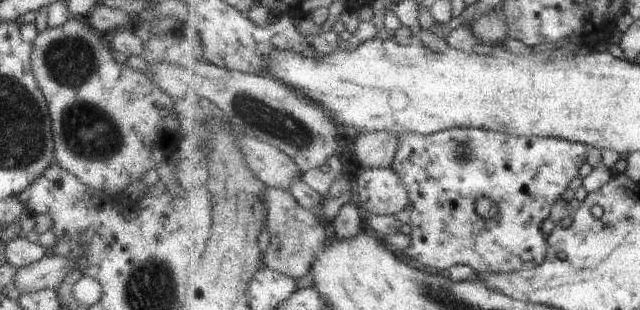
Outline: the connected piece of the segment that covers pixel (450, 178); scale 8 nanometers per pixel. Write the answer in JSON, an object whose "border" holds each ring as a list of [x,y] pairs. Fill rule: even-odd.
{"border":[[[455,127],[435,133],[432,135],[422,135],[419,133],[403,133],[399,140],[399,148],[392,161],[392,169],[400,175],[408,190],[413,209],[411,210],[411,243],[410,246],[399,251],[405,254],[406,258],[421,264],[425,268],[435,270],[437,272],[445,272],[447,268],[455,266],[455,264],[468,265],[474,273],[510,273],[515,271],[522,271],[525,269],[533,270],[537,266],[541,266],[545,262],[548,254],[549,240],[547,236],[543,236],[541,232],[541,224],[550,217],[553,205],[561,199],[561,194],[569,188],[569,184],[579,178],[579,170],[581,166],[587,162],[587,150],[589,150],[585,143],[574,143],[565,139],[558,139],[553,137],[516,137],[507,133],[498,133],[495,131],[488,131],[485,129],[468,129],[465,127]],[[479,198],[489,198],[496,203],[498,213],[496,217],[486,220],[475,212],[475,206]]]}

